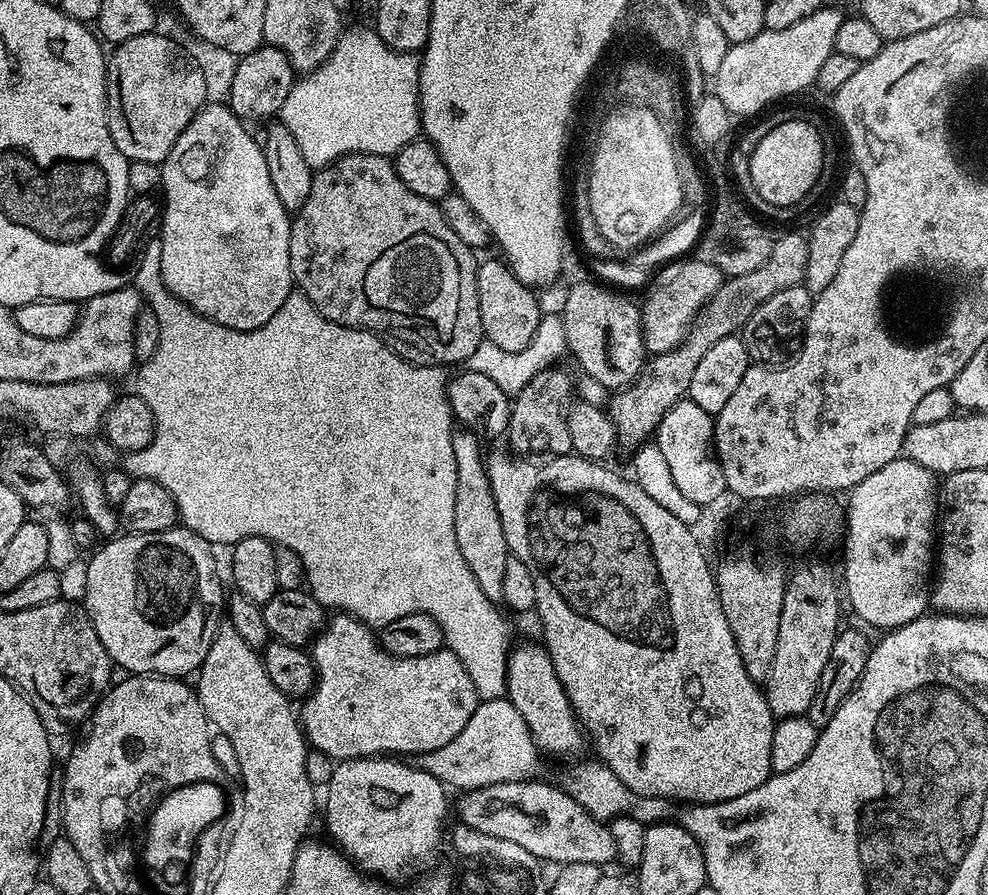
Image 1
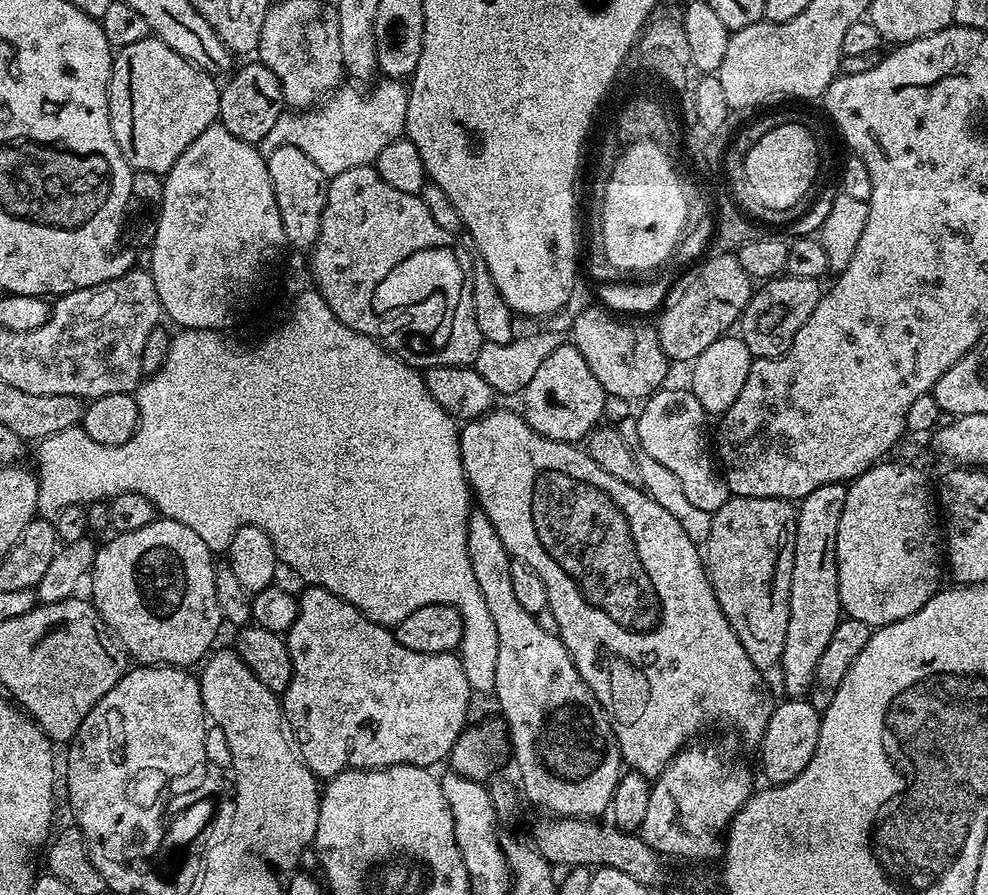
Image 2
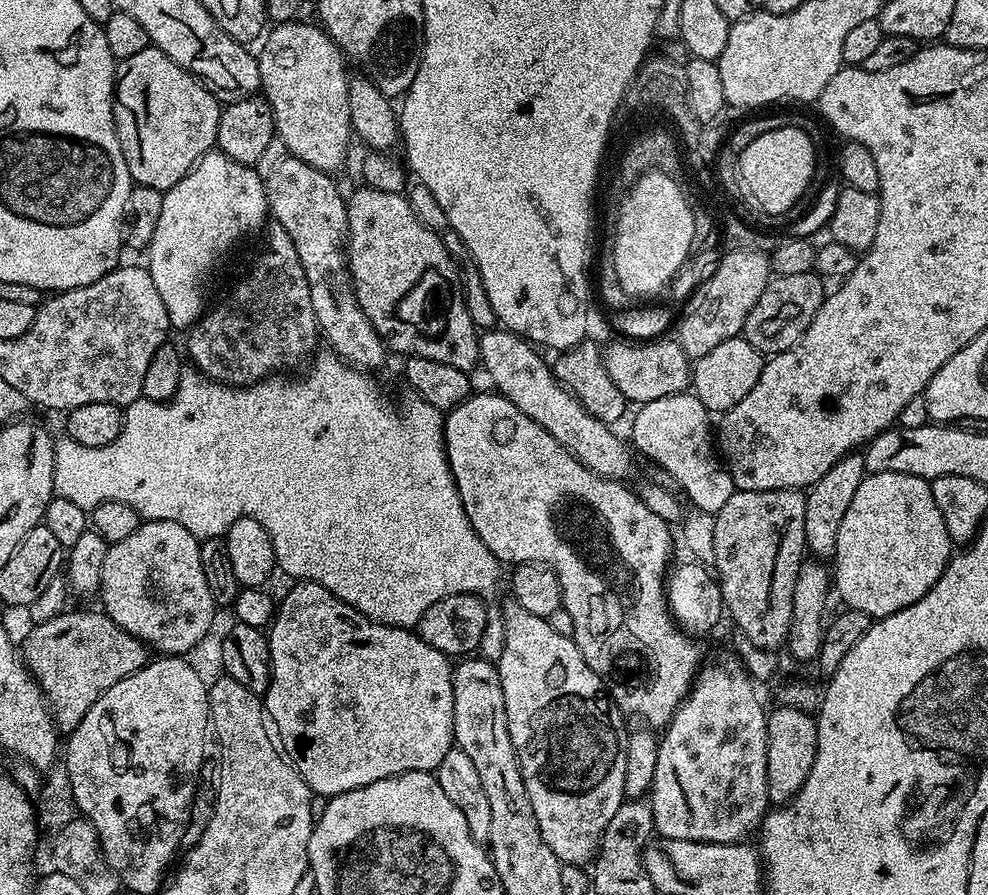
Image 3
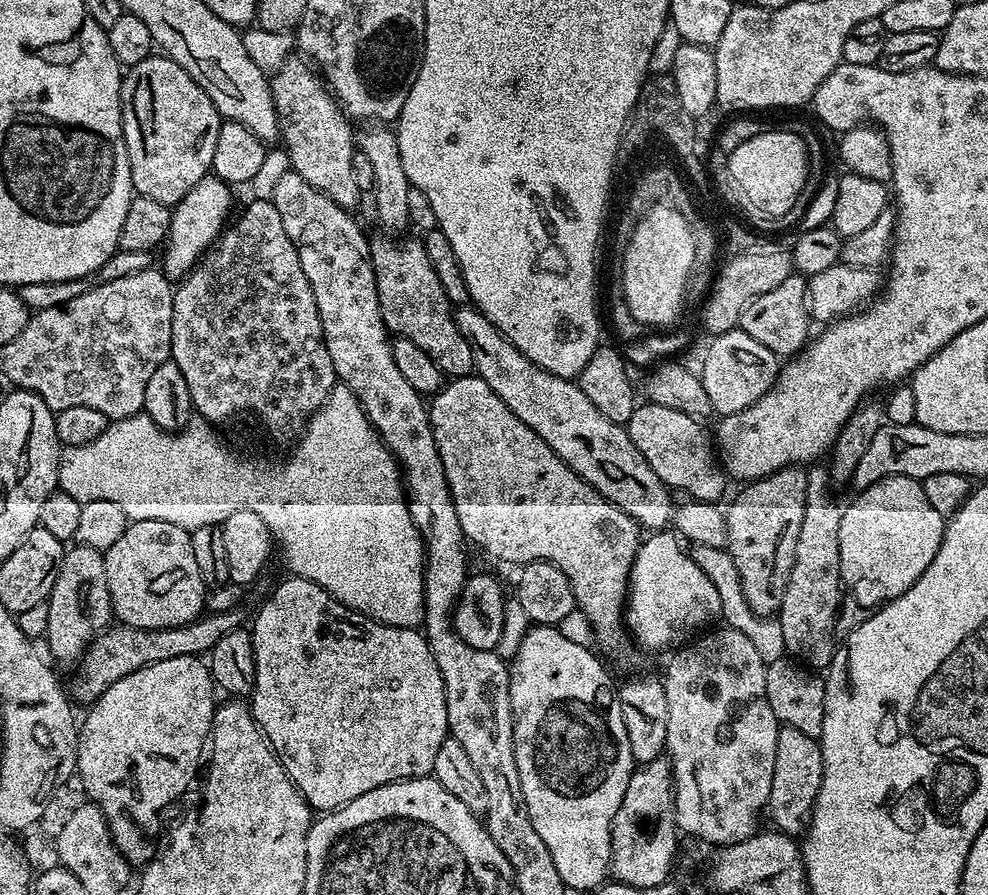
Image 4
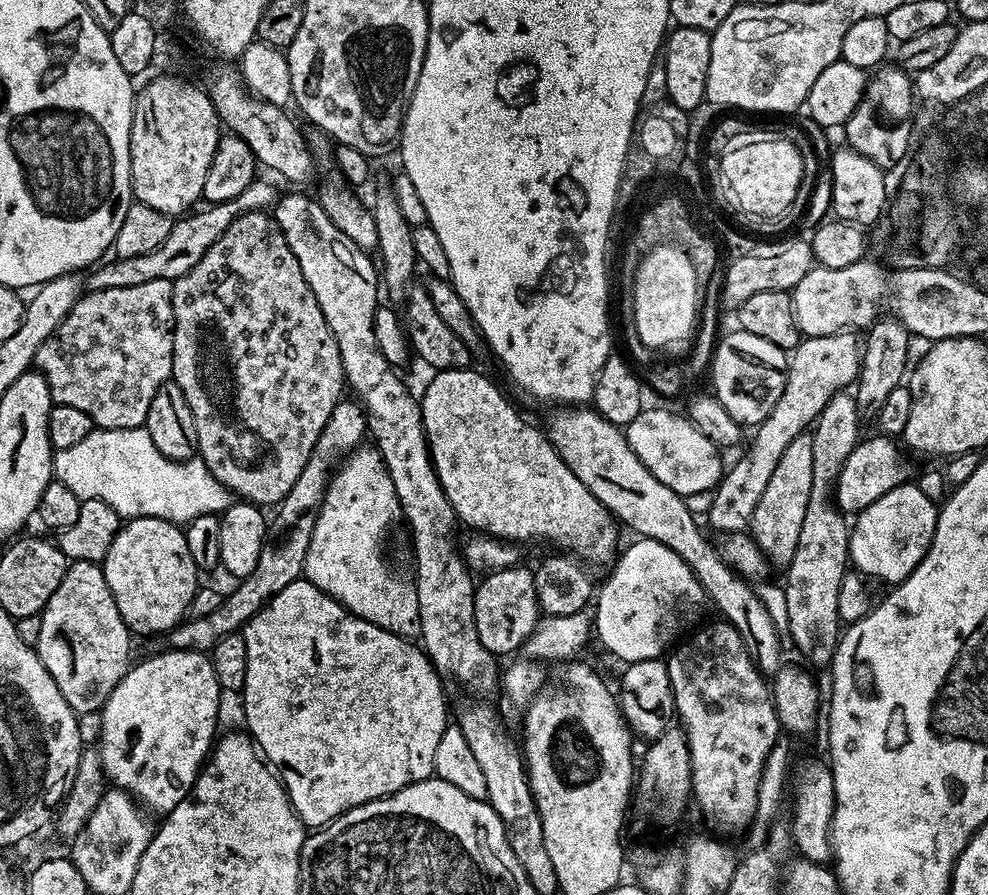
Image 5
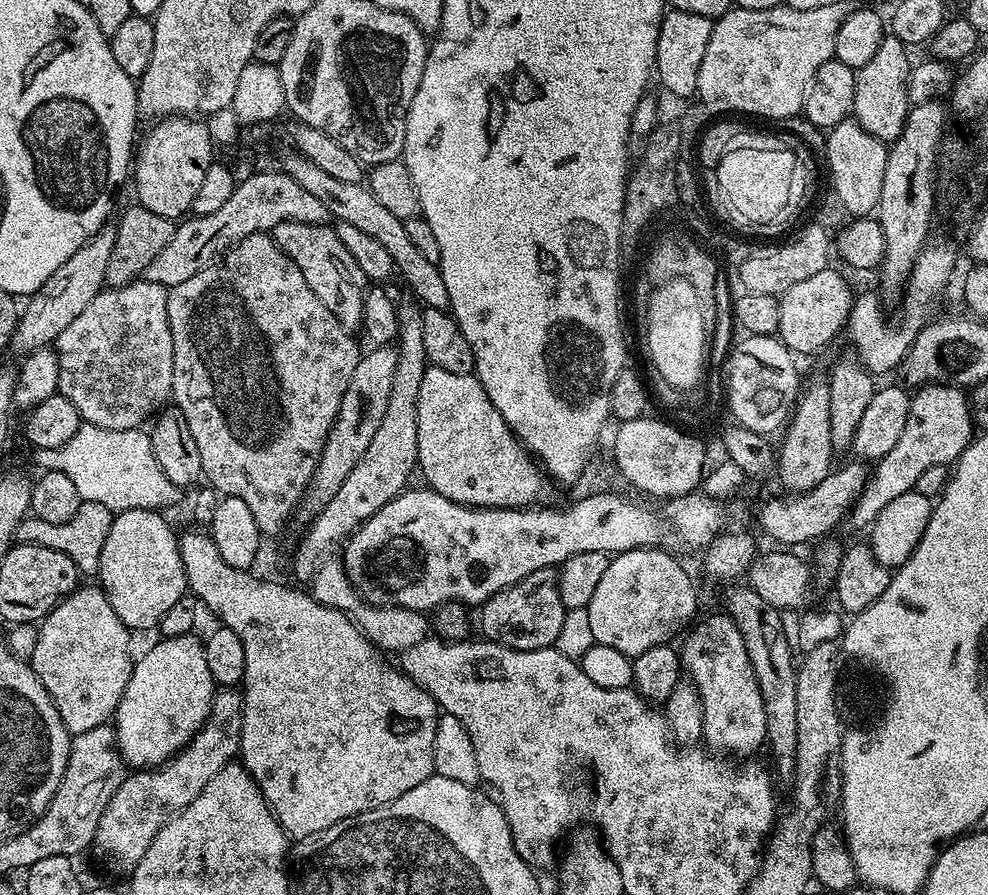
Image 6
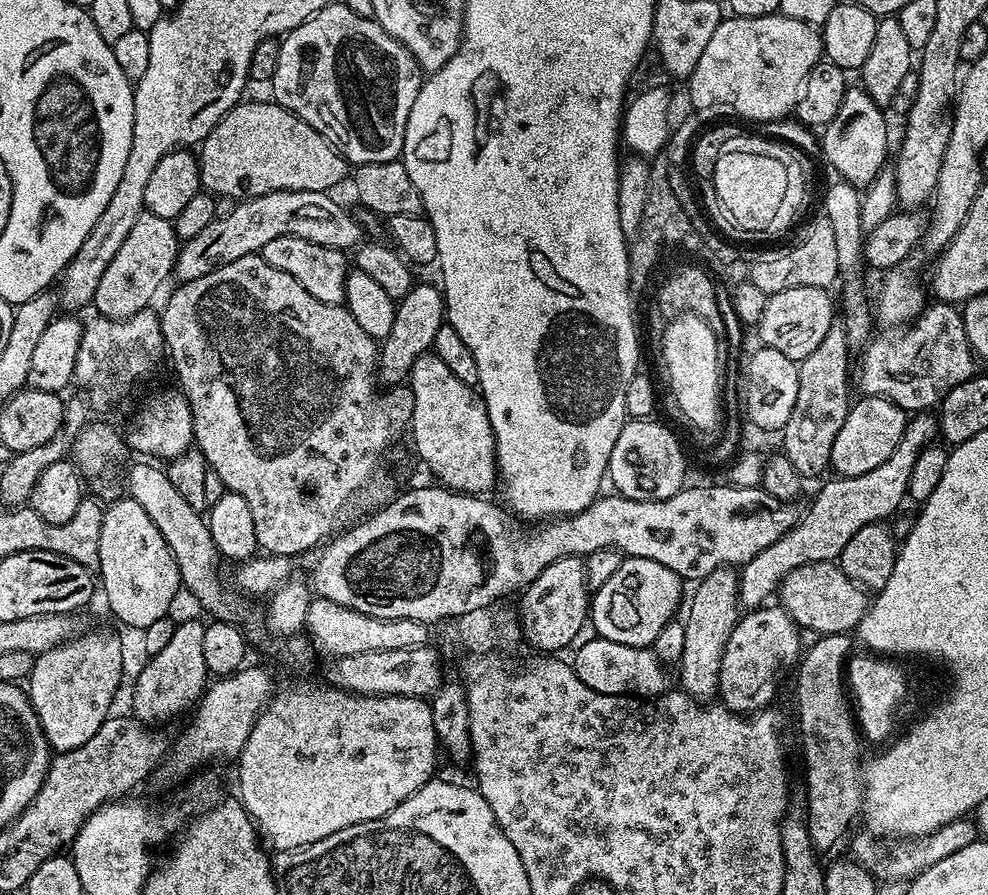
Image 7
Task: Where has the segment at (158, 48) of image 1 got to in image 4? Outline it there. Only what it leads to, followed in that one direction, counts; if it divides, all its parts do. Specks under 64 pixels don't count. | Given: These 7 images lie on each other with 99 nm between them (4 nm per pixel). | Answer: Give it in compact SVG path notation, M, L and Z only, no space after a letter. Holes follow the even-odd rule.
M153 54L147 56L142 62L135 64L134 67L127 69L120 81L120 113L122 114L122 130L124 131L124 141L126 142L126 154L130 162L132 190L135 195L154 198L154 202L175 206L179 204L182 198L186 198L186 194L190 194L190 190L194 186L198 186L198 182L202 182L204 176L211 173L212 163L214 162L214 146L218 143L222 117L219 110L214 106L214 102L210 102L210 98L202 90L202 86L198 86L198 82L194 82L194 78L190 78L190 74L186 74L186 70L182 70L182 66L178 66L178 62L174 62L163 54Z

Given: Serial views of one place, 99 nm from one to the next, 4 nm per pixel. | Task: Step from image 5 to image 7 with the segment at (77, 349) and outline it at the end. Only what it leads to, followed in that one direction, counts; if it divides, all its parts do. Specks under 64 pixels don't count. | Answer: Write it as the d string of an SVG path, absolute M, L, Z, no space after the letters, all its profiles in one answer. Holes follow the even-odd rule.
M151 307L143 308L125 320L111 320L96 314L92 321L84 324L72 379L75 387L85 392L80 391L93 409L114 407L119 400L126 399L147 376L154 375L160 363L165 363L162 326L159 315L152 311Z

